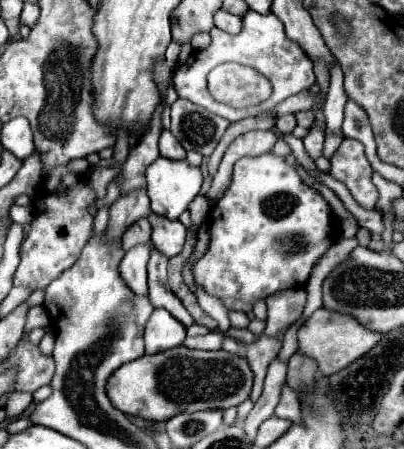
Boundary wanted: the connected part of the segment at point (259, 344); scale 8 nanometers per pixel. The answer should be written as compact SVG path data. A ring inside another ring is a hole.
M261 334L261 338L253 344L249 344L249 352L247 352L247 362L255 374L255 382L253 382L253 390L251 390L251 402L255 404L261 396L261 390L263 390L263 380L265 380L265 372L267 372L267 366L269 362L277 356L277 352L281 350L281 342L283 342L283 336L279 338L267 338Z

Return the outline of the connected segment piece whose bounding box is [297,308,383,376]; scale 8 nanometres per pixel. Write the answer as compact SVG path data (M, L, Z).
M319 308L299 328L297 338L299 338L297 352L315 358L319 364L319 372L323 376L331 376L331 374L347 368L347 364L353 364L355 360L359 360L359 356L367 354L371 348L375 348L375 344L379 344L379 340L383 340L383 334L361 328L359 320L355 320L353 316L347 316L341 312L331 312L327 308Z

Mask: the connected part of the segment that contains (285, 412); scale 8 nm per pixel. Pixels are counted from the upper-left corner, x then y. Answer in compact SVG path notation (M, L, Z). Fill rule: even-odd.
M283 386L281 400L279 400L277 408L275 408L275 416L287 418L291 422L299 422L301 420L301 416L299 416L299 398L289 386Z

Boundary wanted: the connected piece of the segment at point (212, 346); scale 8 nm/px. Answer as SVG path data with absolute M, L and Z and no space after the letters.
M209 332L205 336L187 336L183 344L187 348L197 348L197 350L219 350L221 340L223 340L221 332Z

